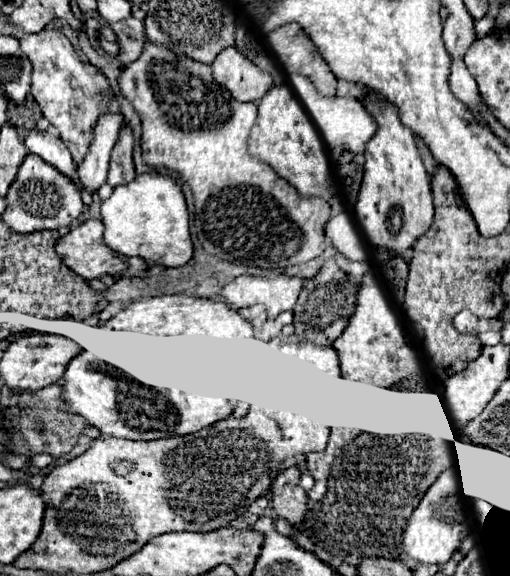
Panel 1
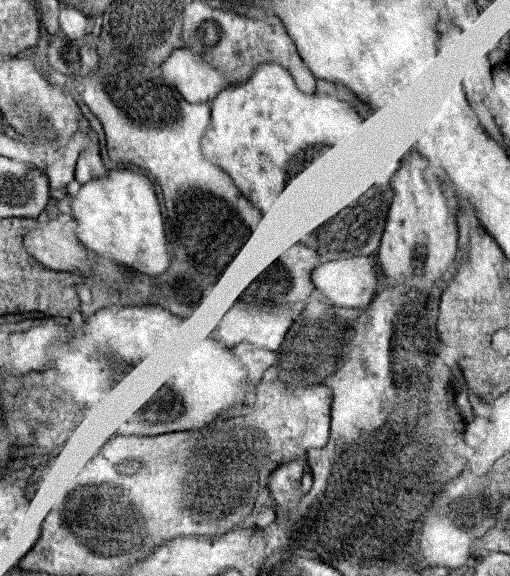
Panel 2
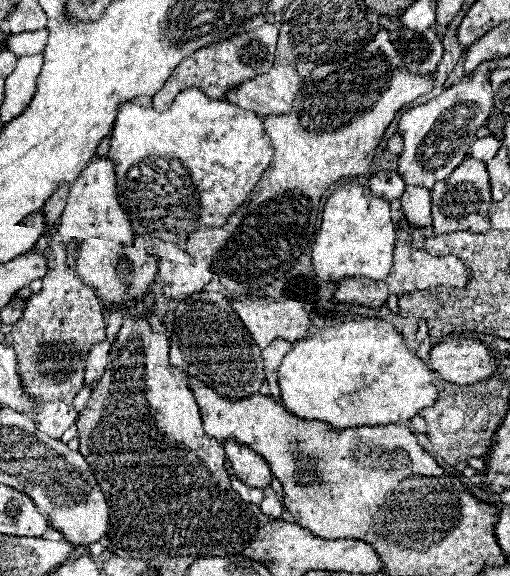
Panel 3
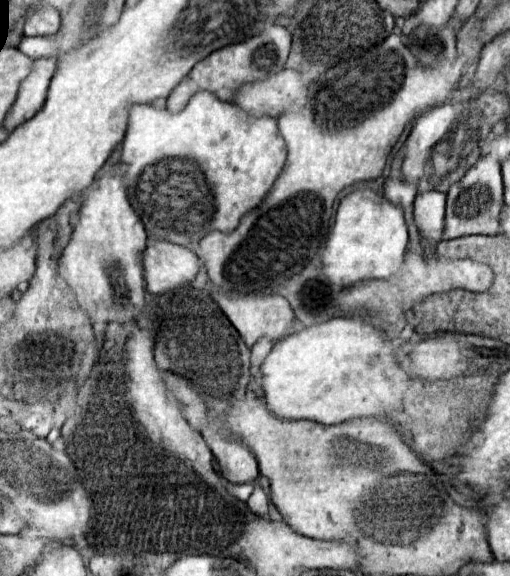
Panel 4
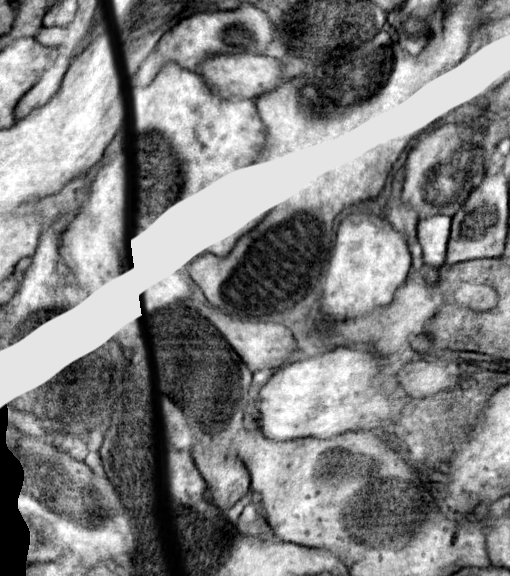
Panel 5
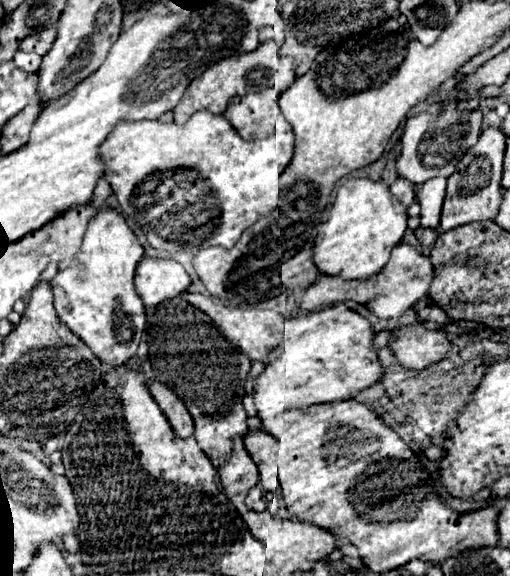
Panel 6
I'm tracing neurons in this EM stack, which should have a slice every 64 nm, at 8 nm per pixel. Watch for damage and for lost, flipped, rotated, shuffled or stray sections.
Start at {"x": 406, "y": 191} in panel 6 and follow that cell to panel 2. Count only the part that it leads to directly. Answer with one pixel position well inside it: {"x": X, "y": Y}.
{"x": 88, "y": 165}

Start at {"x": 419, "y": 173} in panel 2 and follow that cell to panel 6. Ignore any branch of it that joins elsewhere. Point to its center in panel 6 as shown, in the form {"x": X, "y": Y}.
{"x": 94, "y": 292}

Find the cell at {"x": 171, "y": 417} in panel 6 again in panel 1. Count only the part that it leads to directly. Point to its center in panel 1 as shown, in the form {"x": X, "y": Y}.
{"x": 99, "y": 509}

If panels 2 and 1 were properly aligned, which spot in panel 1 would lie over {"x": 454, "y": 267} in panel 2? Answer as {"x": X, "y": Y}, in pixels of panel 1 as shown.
{"x": 425, "y": 244}

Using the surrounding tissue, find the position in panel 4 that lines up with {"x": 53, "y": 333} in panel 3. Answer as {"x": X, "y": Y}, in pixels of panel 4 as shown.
{"x": 39, "y": 330}

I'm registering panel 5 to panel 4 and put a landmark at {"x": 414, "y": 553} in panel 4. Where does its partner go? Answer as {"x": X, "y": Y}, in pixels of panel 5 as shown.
{"x": 407, "y": 558}

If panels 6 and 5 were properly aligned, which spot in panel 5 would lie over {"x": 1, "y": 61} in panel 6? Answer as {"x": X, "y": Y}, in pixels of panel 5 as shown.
{"x": 20, "y": 38}

